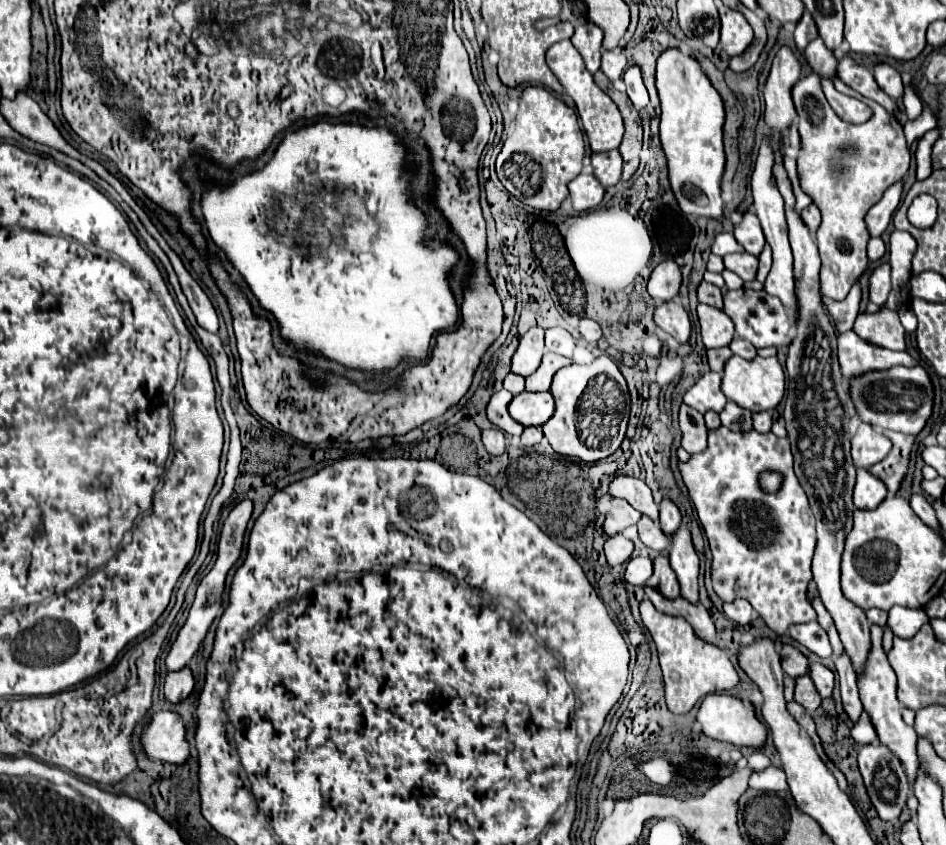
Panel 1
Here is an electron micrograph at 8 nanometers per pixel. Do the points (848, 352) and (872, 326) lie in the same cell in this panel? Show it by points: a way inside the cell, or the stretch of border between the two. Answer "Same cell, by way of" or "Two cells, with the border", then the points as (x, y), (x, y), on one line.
Two cells, with the border (853, 329), (861, 338), (864, 338), (865, 340), (868, 340), (869, 342), (876, 344), (877, 346), (890, 348), (891, 350), (906, 351)

